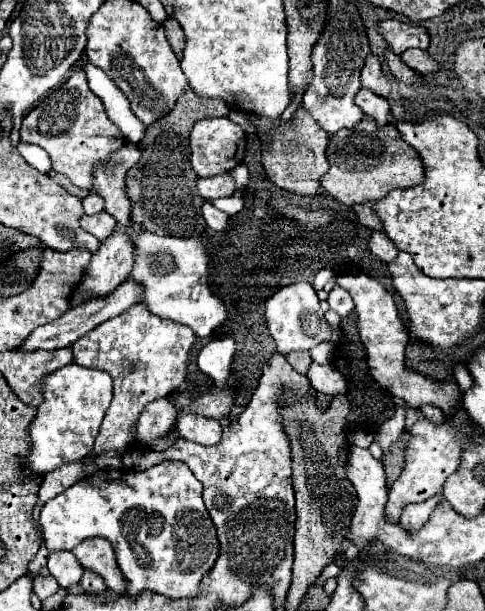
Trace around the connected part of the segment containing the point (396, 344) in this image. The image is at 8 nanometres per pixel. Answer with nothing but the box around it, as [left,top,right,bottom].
[340,274,462,412]

